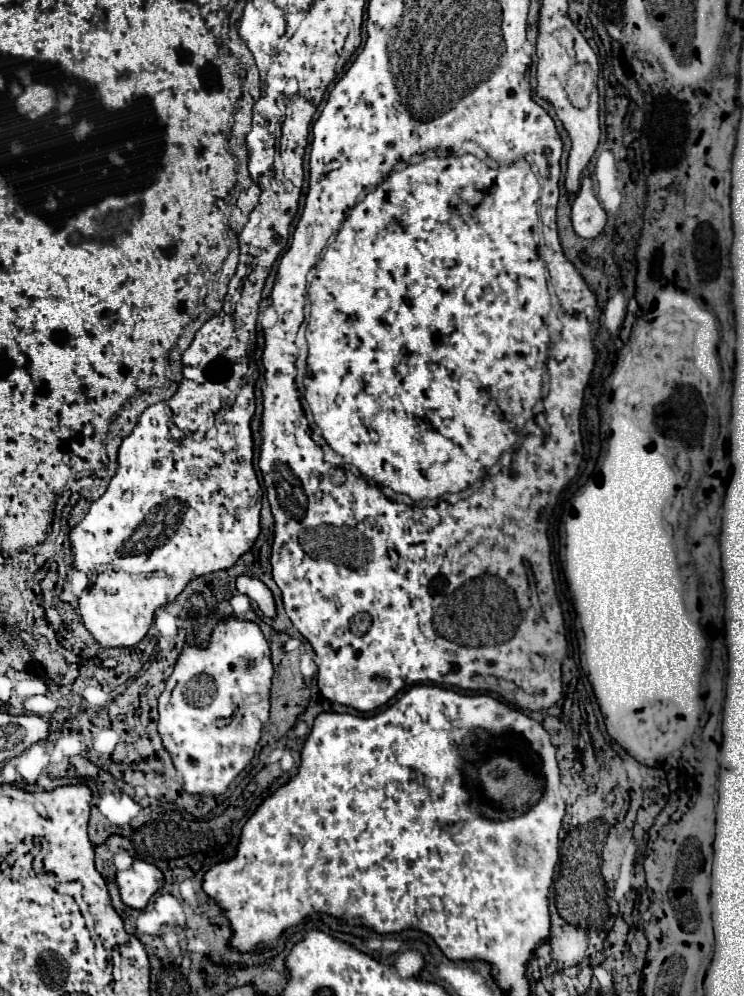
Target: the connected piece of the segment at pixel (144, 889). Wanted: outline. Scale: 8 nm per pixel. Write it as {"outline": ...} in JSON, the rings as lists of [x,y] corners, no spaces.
{"outline":[[[136,859],[130,869],[116,873],[116,885],[120,889],[120,897],[128,907],[144,909],[152,895],[162,887],[164,877],[160,869],[152,863]]]}

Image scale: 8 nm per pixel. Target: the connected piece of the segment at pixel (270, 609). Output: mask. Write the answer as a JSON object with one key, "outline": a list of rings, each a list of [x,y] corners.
{"outline":[[[242,575],[242,577],[236,579],[236,589],[238,589],[240,593],[248,595],[252,601],[256,601],[256,605],[258,605],[258,609],[264,613],[264,617],[274,617],[274,615],[276,615],[274,597],[272,597],[270,589],[268,589],[262,581],[258,581],[258,579],[254,579],[254,577]]]}

